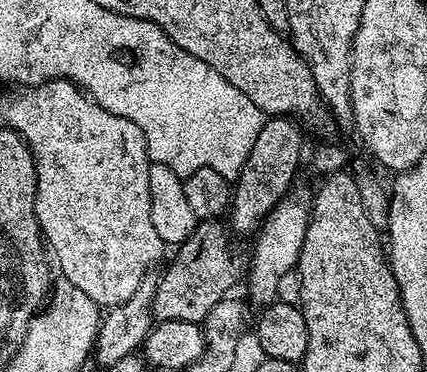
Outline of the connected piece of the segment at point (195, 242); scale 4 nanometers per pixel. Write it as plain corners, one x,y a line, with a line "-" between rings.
202,220
195,227
195,231
183,244
176,246
173,262
165,269
161,281
156,282
153,291
153,316
157,321
195,321
204,322
205,316
215,307
215,303
226,300
229,288
237,281
237,276
242,276
243,265
233,258
229,250
229,237
226,226
220,220

